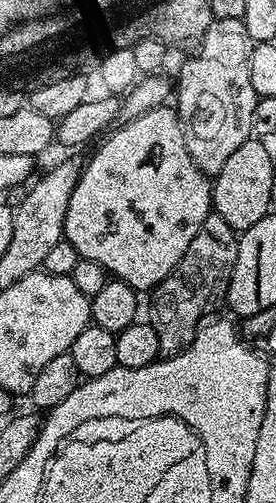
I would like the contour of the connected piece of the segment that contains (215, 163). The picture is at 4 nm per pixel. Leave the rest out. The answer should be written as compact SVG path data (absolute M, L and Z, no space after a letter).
M219 18L212 22L207 32L201 35L197 50L181 66L181 75L175 82L175 109L181 119L181 131L185 134L187 152L198 169L206 176L216 176L219 168L227 164L227 159L253 134L253 117L257 93L251 88L249 61L254 48L253 38L247 32L244 21L240 18Z

